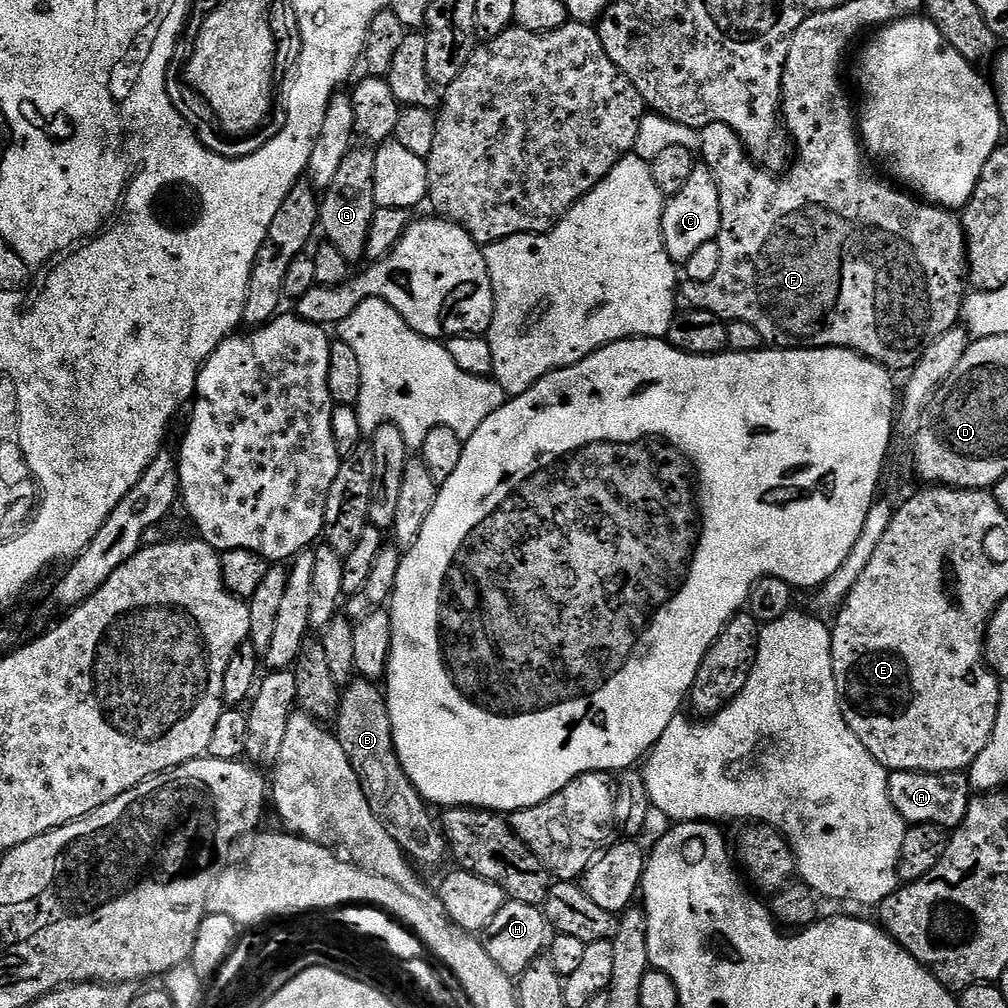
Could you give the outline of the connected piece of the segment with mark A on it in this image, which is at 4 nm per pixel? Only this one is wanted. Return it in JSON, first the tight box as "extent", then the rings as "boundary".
{"extent":[888,772,974,830],"boundary":[[[892,772],[888,777],[890,800],[905,825],[936,824],[945,830],[955,830],[966,818],[968,801],[974,792],[964,772]]]}

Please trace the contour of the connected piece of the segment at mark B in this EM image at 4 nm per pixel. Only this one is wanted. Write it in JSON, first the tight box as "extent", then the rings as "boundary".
{"extent":[334,677,447,866],"boundary":[[[367,677],[353,679],[342,691],[339,714],[334,721],[334,733],[358,777],[362,792],[382,822],[387,832],[413,862],[424,866],[436,866],[447,857],[447,837],[432,818],[432,811],[420,792],[410,782],[401,768],[393,744],[393,728],[390,722],[387,695]]]}

